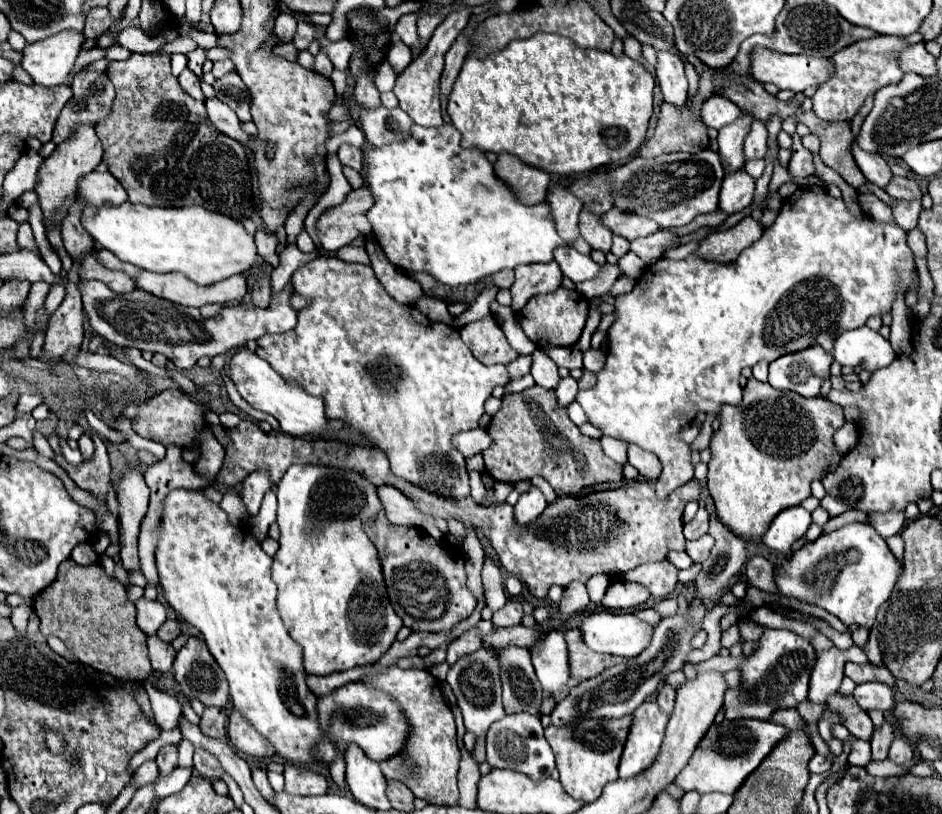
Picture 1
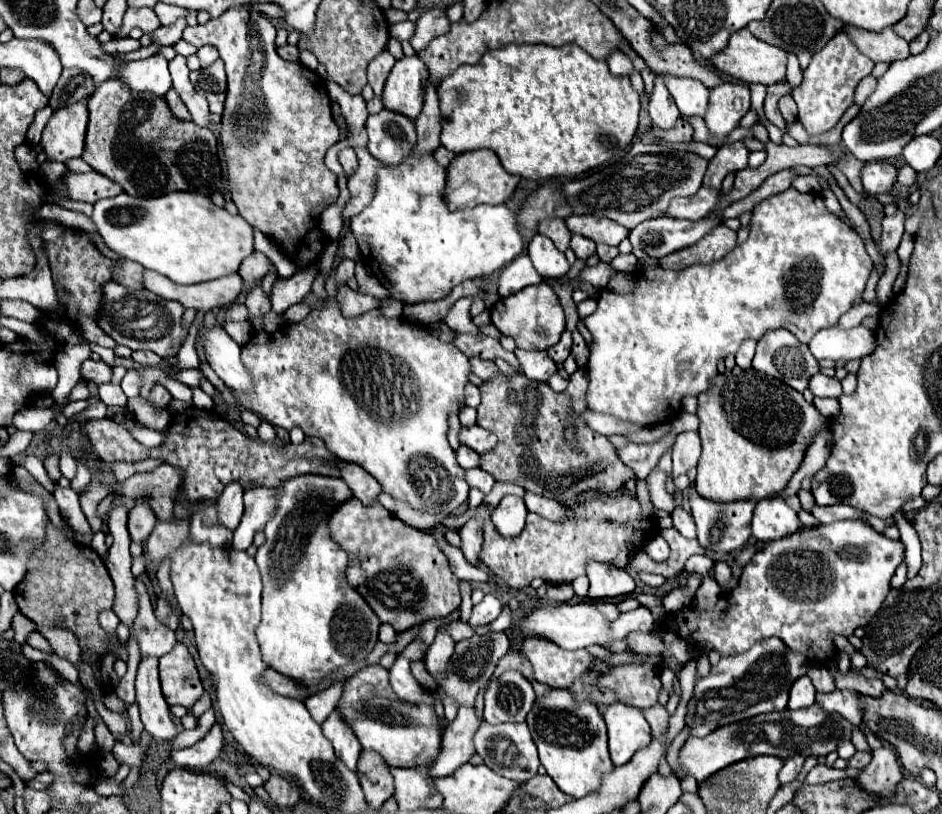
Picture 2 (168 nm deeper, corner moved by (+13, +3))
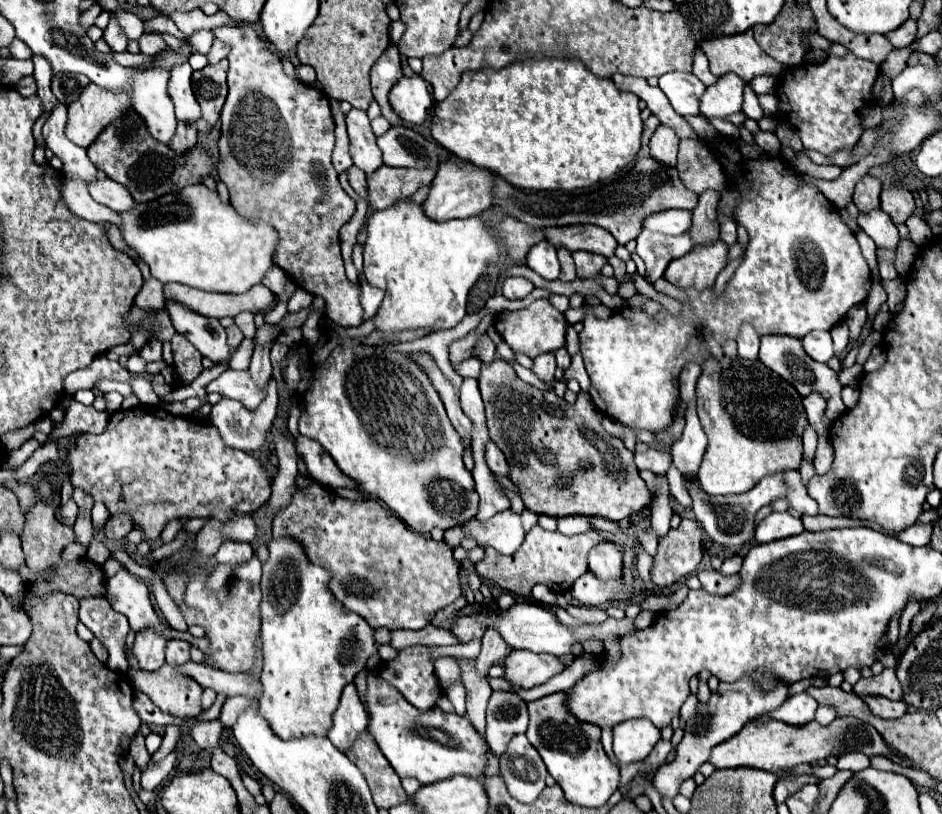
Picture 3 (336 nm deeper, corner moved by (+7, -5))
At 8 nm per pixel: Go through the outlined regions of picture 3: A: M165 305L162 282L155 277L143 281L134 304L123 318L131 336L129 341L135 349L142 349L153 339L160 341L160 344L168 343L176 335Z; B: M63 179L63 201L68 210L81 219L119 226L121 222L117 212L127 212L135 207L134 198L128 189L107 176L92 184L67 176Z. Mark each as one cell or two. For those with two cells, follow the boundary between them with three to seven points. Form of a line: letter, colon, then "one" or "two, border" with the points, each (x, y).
A: two, border (134, 304), (147, 309), (164, 308)
B: two, border (87, 184), (86, 187), (89, 194), (96, 201), (116, 212)

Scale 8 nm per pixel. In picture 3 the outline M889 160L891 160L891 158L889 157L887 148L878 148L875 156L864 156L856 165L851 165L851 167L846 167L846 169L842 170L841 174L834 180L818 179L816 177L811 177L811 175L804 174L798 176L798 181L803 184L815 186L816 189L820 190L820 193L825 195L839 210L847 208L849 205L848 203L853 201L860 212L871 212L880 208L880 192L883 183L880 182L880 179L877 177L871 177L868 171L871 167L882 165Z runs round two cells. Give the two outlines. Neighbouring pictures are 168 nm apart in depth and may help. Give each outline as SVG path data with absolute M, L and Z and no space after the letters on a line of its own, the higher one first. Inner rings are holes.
M886 147L878 148L875 156L864 156L859 163L846 167L834 180L818 179L811 175L799 175L798 181L809 184L820 190L839 210L848 207L853 201L853 192L861 176L867 175L871 167L887 163L891 158Z
M870 174L861 176L856 183L853 192L853 203L860 212L871 212L880 208L880 192L882 182L877 177L871 177Z

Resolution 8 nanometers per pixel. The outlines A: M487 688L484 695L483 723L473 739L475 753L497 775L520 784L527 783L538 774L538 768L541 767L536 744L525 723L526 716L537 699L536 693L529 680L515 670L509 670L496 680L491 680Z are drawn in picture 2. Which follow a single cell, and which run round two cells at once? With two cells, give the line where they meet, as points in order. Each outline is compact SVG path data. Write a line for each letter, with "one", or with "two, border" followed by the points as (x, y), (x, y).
A: two, border (483, 721), (488, 721), (491, 724), (508, 721), (524, 722)

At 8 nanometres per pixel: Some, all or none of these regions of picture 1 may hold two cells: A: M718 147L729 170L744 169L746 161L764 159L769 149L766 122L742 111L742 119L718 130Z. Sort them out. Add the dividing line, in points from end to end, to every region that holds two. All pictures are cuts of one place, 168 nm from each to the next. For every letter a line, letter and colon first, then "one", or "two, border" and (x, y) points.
A: two, border (753, 119), (743, 139), (743, 154), (746, 160)

